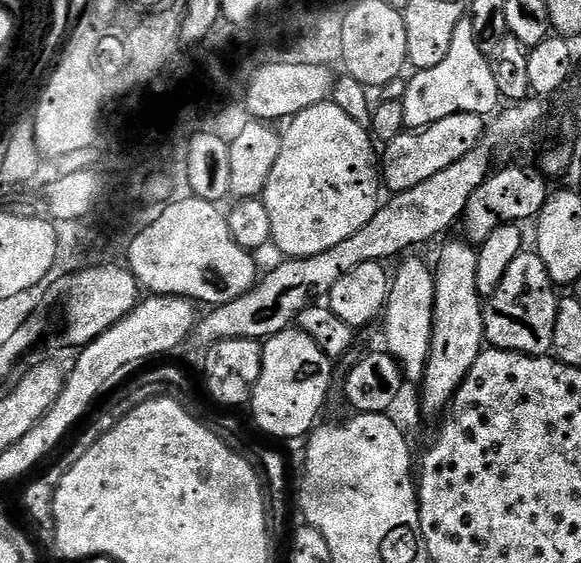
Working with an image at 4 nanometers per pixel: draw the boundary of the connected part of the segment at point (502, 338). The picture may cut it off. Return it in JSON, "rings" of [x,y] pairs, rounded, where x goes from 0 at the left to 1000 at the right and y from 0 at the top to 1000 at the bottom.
{"rings":[[[900,448],[874,469],[874,483],[861,497],[850,520],[835,531],[830,567],[836,584],[836,607],[859,622],[910,629],[914,636],[945,631],[954,620],[950,590],[960,552],[962,524],[954,501],[923,448]]]}

